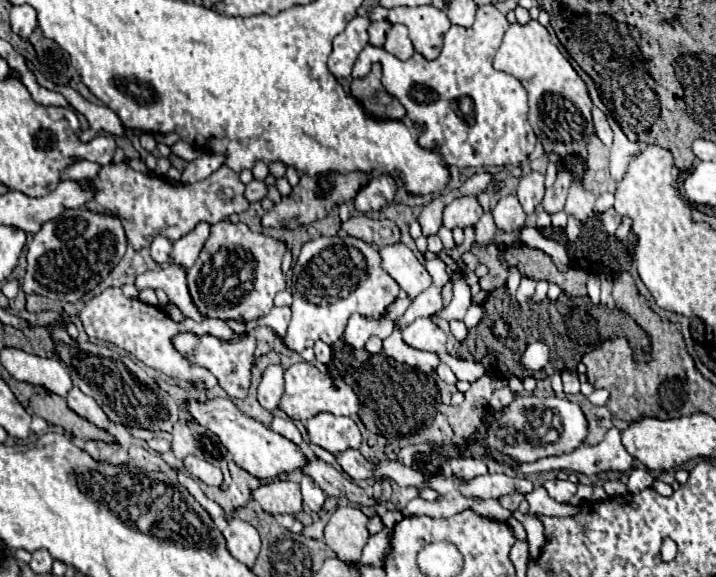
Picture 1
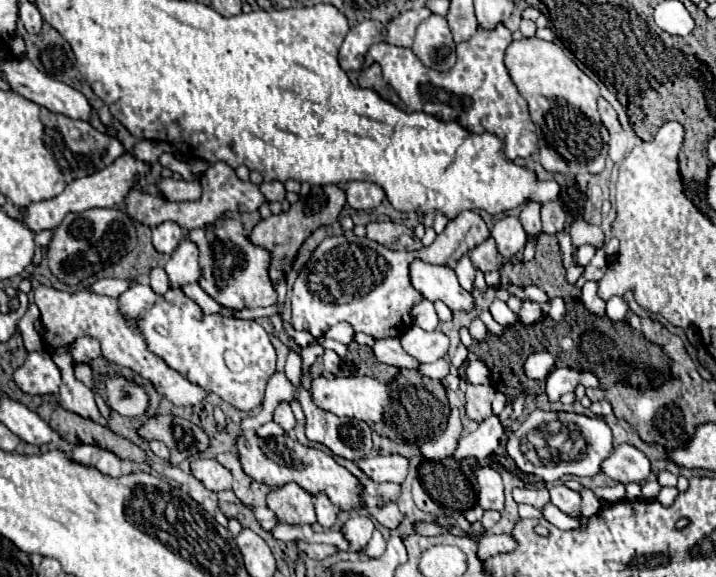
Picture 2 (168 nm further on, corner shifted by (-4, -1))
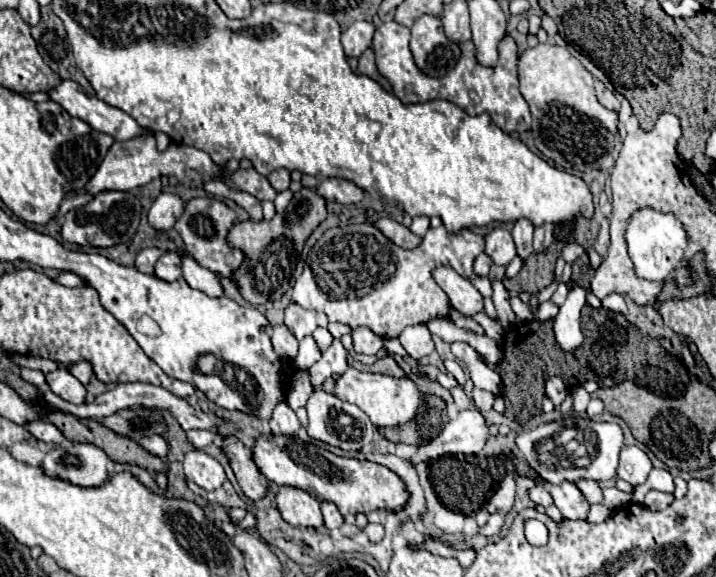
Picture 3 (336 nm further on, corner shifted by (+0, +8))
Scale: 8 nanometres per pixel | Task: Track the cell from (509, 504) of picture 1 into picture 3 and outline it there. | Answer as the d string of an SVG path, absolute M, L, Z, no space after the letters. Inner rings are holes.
M504 474L504 478L500 480L500 486L494 490L494 494L490 496L490 500L486 502L486 510L490 512L490 514L494 514L494 512L500 512L500 514L506 514L510 508L512 508L512 504L514 504L514 480L512 480L512 476L508 476L508 474Z

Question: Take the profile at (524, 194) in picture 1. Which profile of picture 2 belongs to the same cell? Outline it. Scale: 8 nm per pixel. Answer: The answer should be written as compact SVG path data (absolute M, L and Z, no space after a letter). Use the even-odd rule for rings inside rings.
M526 203L520 211L520 223L528 235L528 239L538 239L538 235L542 233L542 225L540 225L540 205L538 203Z

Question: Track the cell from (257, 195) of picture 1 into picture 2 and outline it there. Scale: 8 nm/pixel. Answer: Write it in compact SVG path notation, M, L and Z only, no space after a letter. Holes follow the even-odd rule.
M270 181L270 183L262 183L260 185L260 191L264 193L264 197L268 199L268 201L284 201L286 199L286 189L284 189L284 185L280 183L280 181Z

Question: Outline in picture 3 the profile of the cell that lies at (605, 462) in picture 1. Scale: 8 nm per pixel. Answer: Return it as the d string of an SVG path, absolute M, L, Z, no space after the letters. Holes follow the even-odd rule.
M624 446L620 450L618 478L630 482L632 486L638 486L646 482L650 470L652 470L652 462L644 450L640 450L638 446Z

